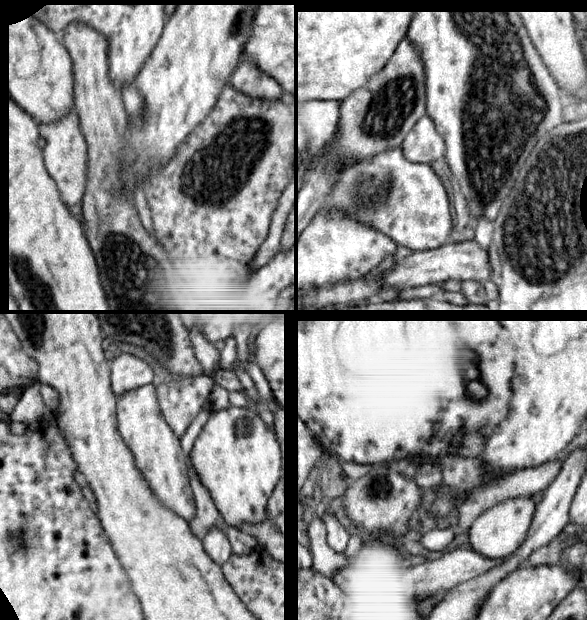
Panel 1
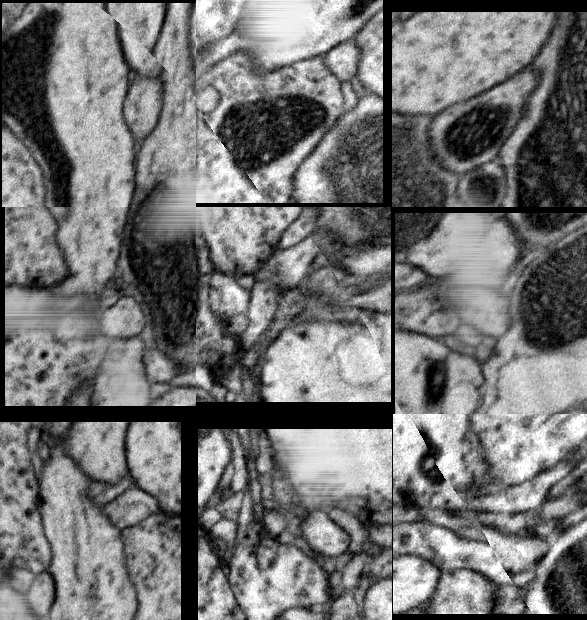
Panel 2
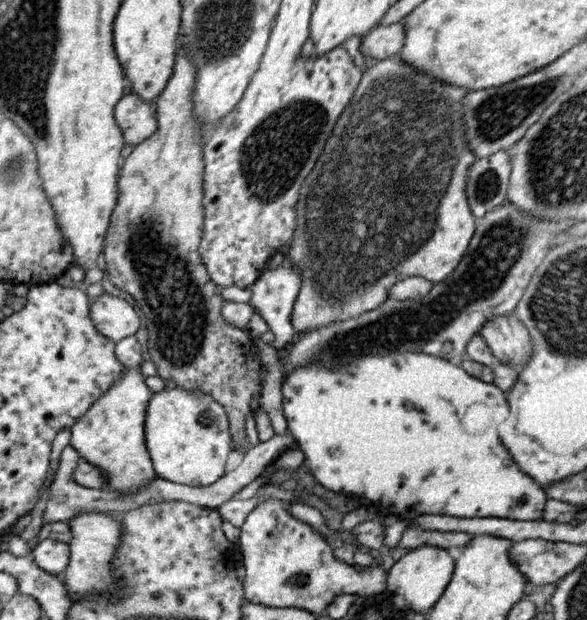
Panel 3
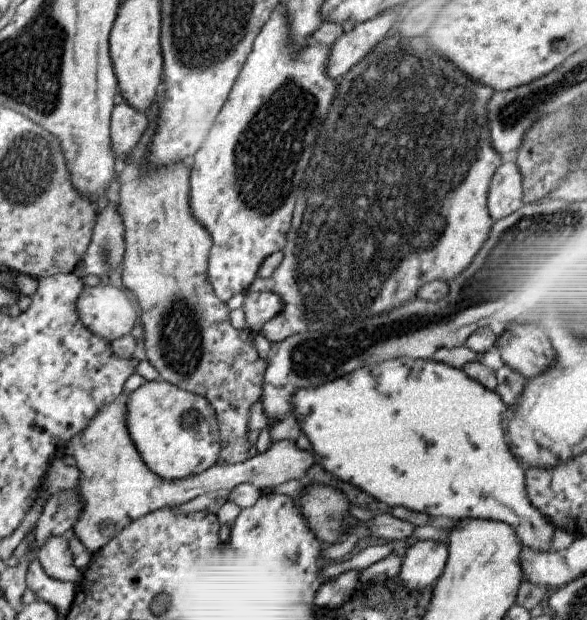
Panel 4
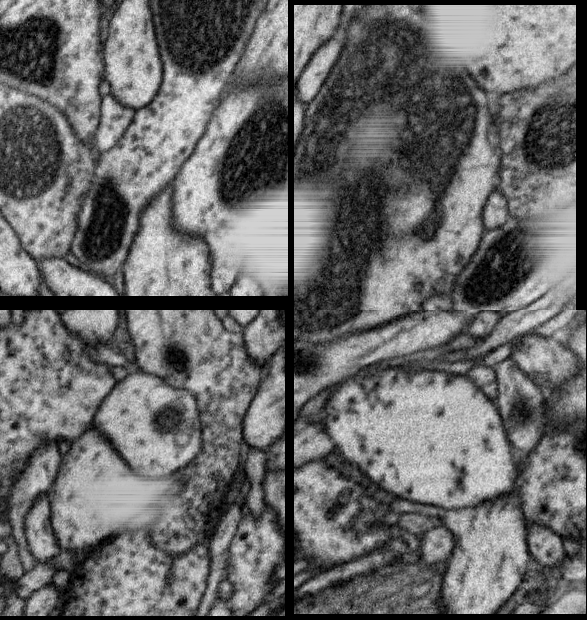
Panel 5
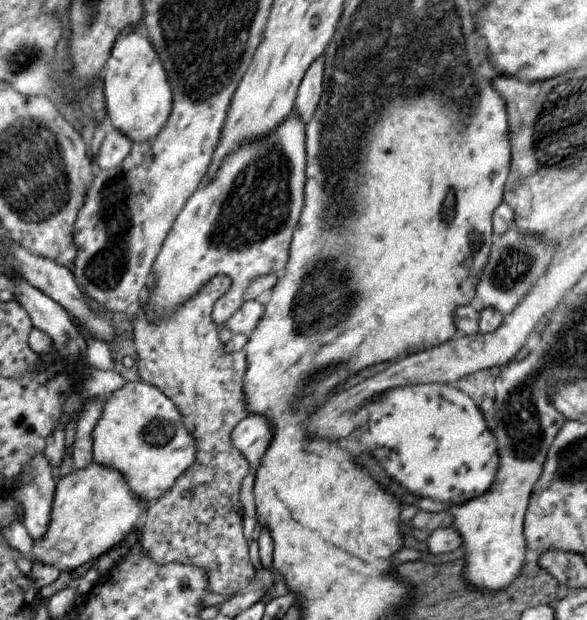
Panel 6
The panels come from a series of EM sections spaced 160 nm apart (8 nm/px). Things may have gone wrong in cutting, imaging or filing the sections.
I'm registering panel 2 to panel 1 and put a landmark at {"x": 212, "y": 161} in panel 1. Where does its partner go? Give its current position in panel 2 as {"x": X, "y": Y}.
{"x": 259, "y": 118}

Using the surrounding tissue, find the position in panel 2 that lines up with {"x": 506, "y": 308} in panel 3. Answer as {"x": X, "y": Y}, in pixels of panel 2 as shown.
{"x": 510, "y": 293}

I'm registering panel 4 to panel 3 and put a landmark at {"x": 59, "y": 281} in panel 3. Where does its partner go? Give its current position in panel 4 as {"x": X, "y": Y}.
{"x": 65, "y": 276}

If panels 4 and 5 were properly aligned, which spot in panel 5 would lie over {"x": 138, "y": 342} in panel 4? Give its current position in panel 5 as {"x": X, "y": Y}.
{"x": 129, "y": 337}

